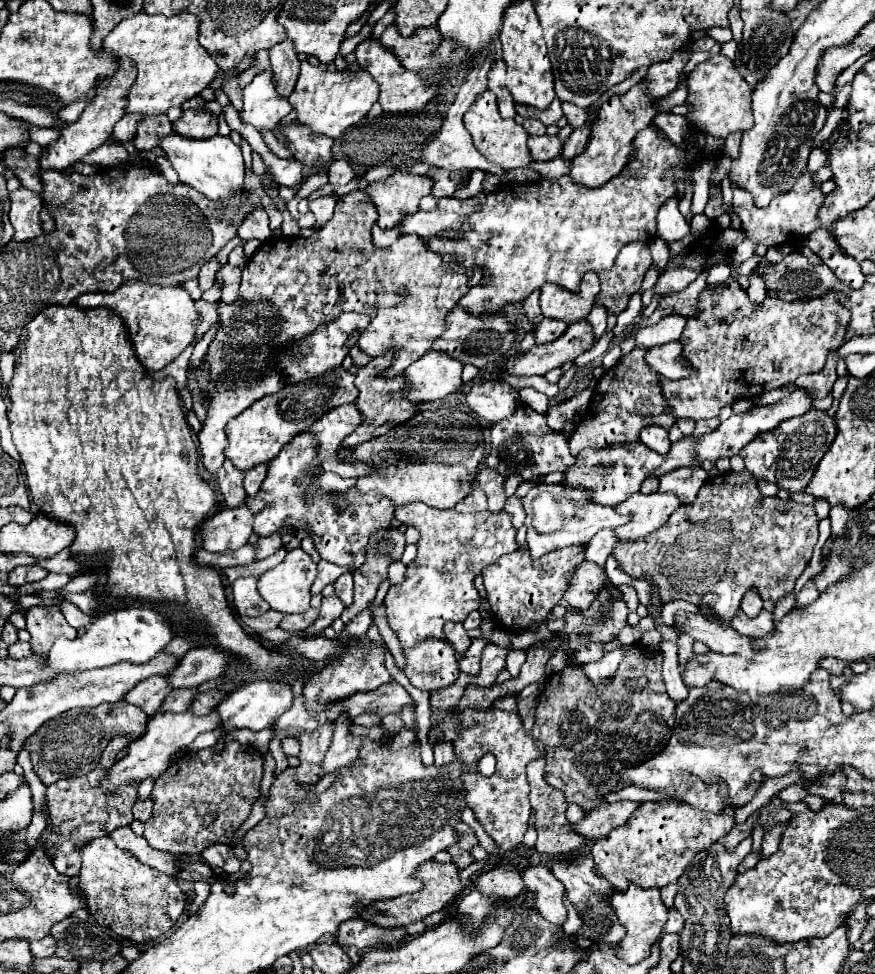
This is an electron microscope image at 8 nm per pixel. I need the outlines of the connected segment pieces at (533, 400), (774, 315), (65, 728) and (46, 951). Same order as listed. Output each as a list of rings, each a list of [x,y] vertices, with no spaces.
[[[522,388],[518,390],[520,392],[520,398],[524,404],[528,404],[532,410],[540,412],[540,414],[546,414],[548,412],[548,406],[550,406],[550,398],[546,394],[540,394],[532,388]]]
[[[732,278],[722,284],[706,286],[700,292],[696,314],[686,318],[686,328],[680,336],[684,346],[684,358],[692,366],[692,376],[682,380],[668,380],[660,376],[664,400],[678,418],[716,418],[720,408],[734,404],[740,398],[754,400],[764,392],[782,384],[794,382],[802,374],[814,374],[824,368],[826,356],[844,344],[852,312],[838,300],[838,292],[826,292],[818,298],[798,298],[794,302],[782,300],[780,296],[766,296],[762,304],[754,304],[748,292]]]
[[[124,702],[100,704],[96,708],[76,708],[64,712],[54,720],[48,720],[48,724],[42,724],[36,736],[30,736],[30,740],[24,744],[24,748],[30,752],[34,772],[38,774],[38,778],[44,784],[54,784],[62,778],[88,774],[92,766],[98,764],[98,758],[112,736],[128,734],[134,740],[140,732],[144,732],[146,722],[148,716],[140,708]]]
[[[46,936],[46,938],[42,938],[42,940],[34,940],[34,942],[30,942],[30,948],[32,948],[32,954],[34,954],[34,956],[38,956],[38,958],[46,958],[46,956],[54,956],[54,954],[56,954],[58,942],[56,942],[56,938]]]

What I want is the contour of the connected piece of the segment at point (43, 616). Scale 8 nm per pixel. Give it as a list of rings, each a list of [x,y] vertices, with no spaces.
[[[32,606],[26,612],[26,630],[32,634],[32,652],[44,654],[48,648],[52,648],[54,640],[58,636],[76,638],[76,630],[66,622],[64,614],[58,608],[44,608],[44,606]]]

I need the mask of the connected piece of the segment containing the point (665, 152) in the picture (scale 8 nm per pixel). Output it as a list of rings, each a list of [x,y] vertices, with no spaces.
[[[644,128],[634,138],[636,158],[624,166],[624,170],[606,182],[600,188],[580,188],[572,184],[568,176],[558,180],[540,180],[536,184],[516,184],[512,188],[504,188],[498,192],[488,192],[480,196],[472,196],[460,200],[456,196],[446,196],[438,200],[438,206],[430,212],[418,210],[412,216],[402,220],[404,232],[416,232],[426,248],[436,254],[442,254],[444,264],[452,260],[466,268],[466,274],[472,276],[474,266],[484,270],[484,278],[480,284],[472,286],[462,300],[462,308],[470,316],[490,316],[494,310],[500,310],[506,304],[524,302],[536,288],[542,288],[546,282],[558,284],[570,292],[576,292],[580,280],[586,272],[602,272],[612,268],[620,248],[628,242],[650,242],[656,236],[656,212],[658,208],[674,194],[682,196],[684,188],[684,172],[688,170],[686,154],[680,152],[664,134]]]

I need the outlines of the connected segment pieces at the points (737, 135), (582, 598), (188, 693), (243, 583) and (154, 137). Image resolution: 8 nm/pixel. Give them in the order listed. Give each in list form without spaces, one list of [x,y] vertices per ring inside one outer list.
[[[734,132],[732,136],[728,136],[728,140],[726,140],[726,144],[724,144],[724,152],[726,152],[732,160],[736,160],[738,154],[740,154],[740,138],[742,138],[742,132]]]
[[[592,562],[578,564],[566,586],[564,600],[574,608],[588,608],[596,592],[604,586],[604,578],[606,578],[604,568]]]
[[[186,688],[186,690],[174,690],[170,692],[162,706],[160,706],[160,712],[172,712],[172,714],[178,714],[178,712],[186,712],[188,704],[192,702],[192,698],[196,696],[196,690],[194,688]]]
[[[248,576],[248,578],[238,578],[232,584],[232,596],[234,596],[234,606],[240,616],[260,616],[268,608],[262,596],[258,594],[258,576]]]
[[[160,116],[160,120],[142,120],[138,122],[136,136],[132,144],[138,150],[152,150],[158,146],[158,142],[172,134],[172,122],[166,116]]]

